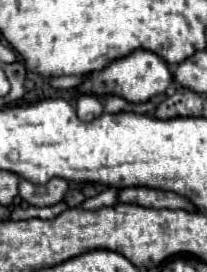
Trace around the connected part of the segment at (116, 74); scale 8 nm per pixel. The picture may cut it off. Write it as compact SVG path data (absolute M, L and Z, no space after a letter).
M136 50L124 58L112 60L104 70L92 72L78 86L78 90L82 94L116 94L128 102L138 104L138 102L148 102L156 94L164 94L170 84L172 84L172 72L170 72L168 64L148 50Z

